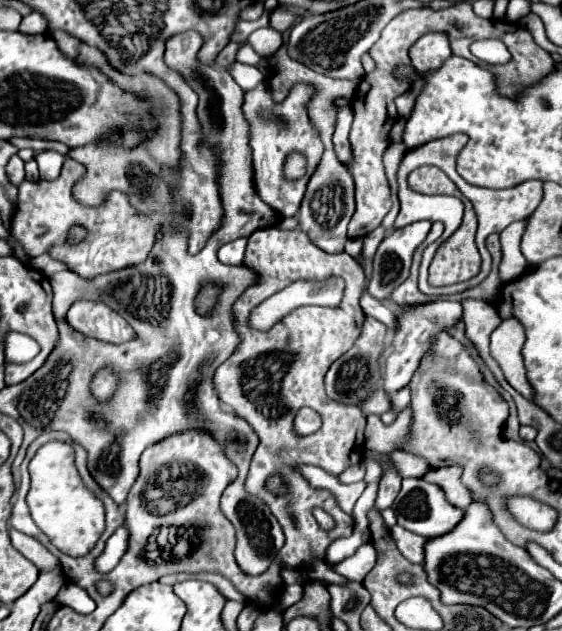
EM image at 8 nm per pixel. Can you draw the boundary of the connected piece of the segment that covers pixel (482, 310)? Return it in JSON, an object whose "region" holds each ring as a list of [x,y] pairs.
{"region":[[[464,299],[462,301],[462,321],[466,325],[466,337],[474,343],[474,347],[478,349],[478,355],[484,359],[486,367],[492,371],[492,375],[496,377],[496,381],[502,385],[506,379],[498,367],[498,363],[490,357],[488,353],[488,339],[490,333],[500,325],[500,317],[494,305],[486,303],[486,301],[476,301],[476,299]]]}

